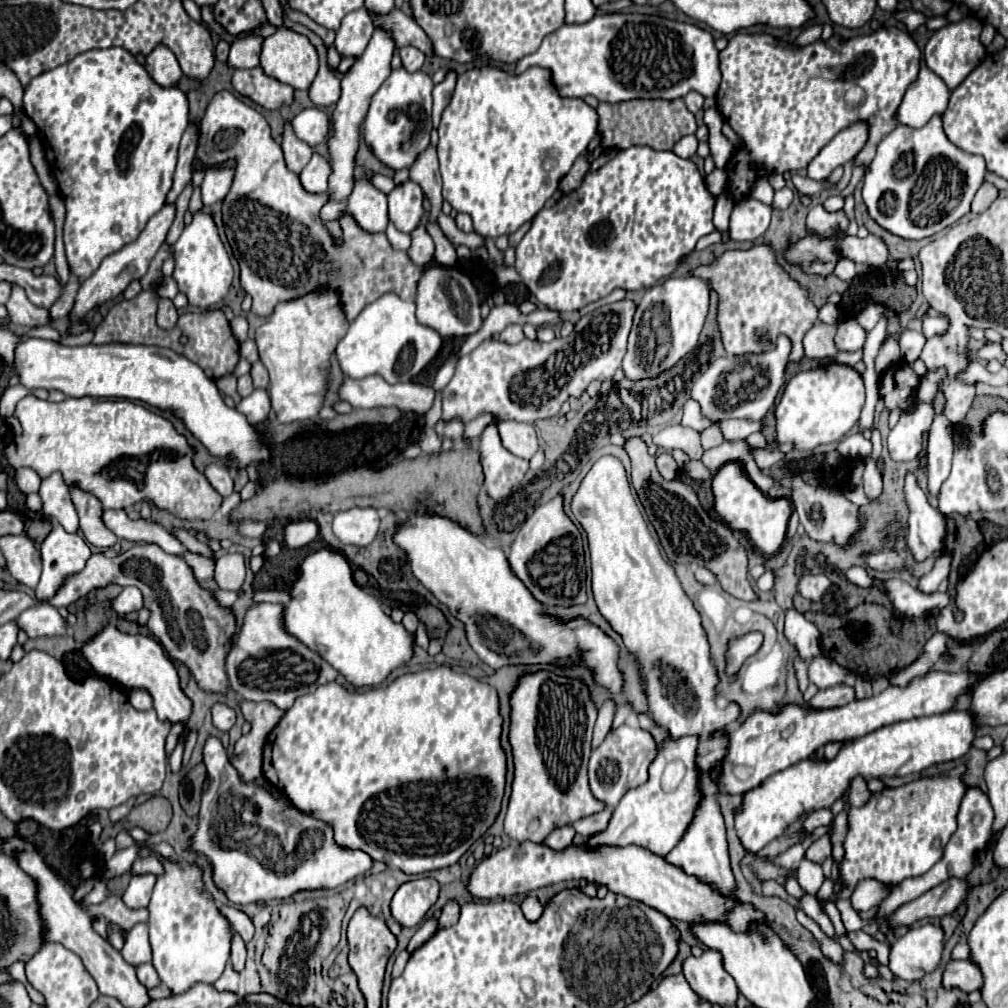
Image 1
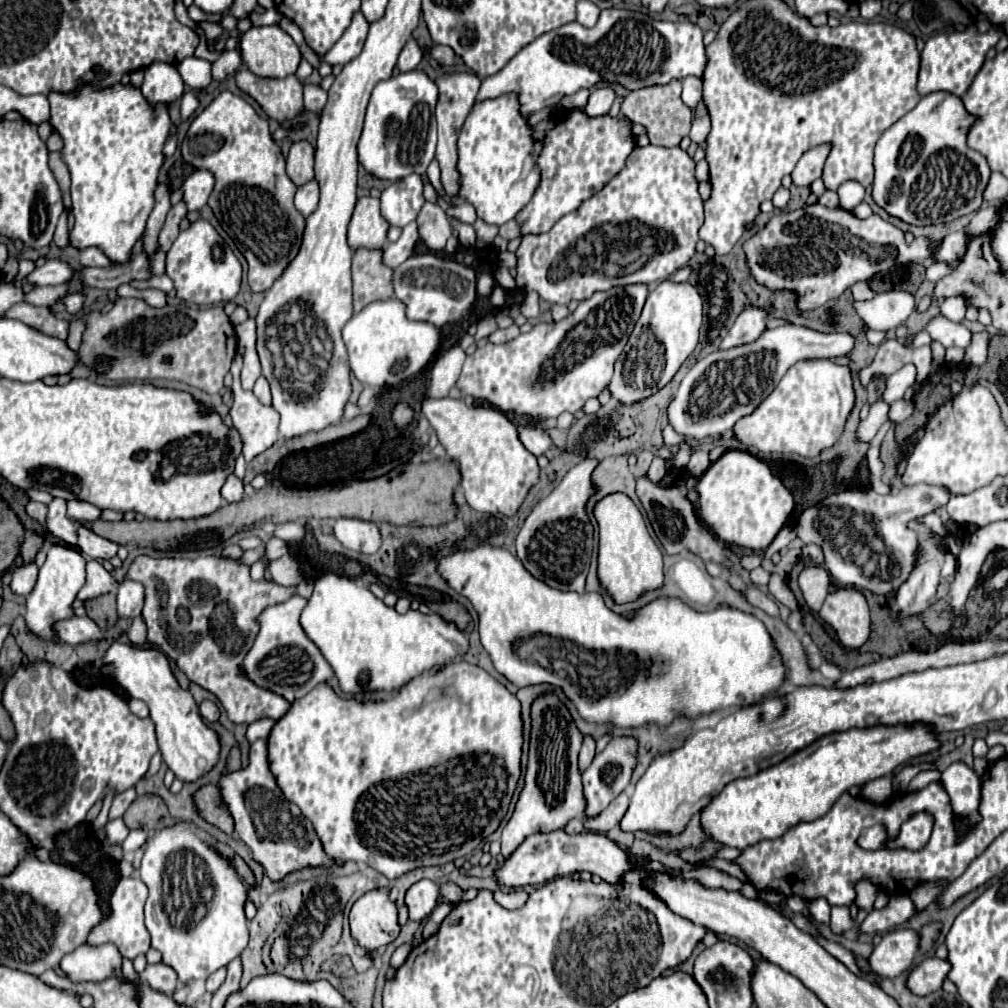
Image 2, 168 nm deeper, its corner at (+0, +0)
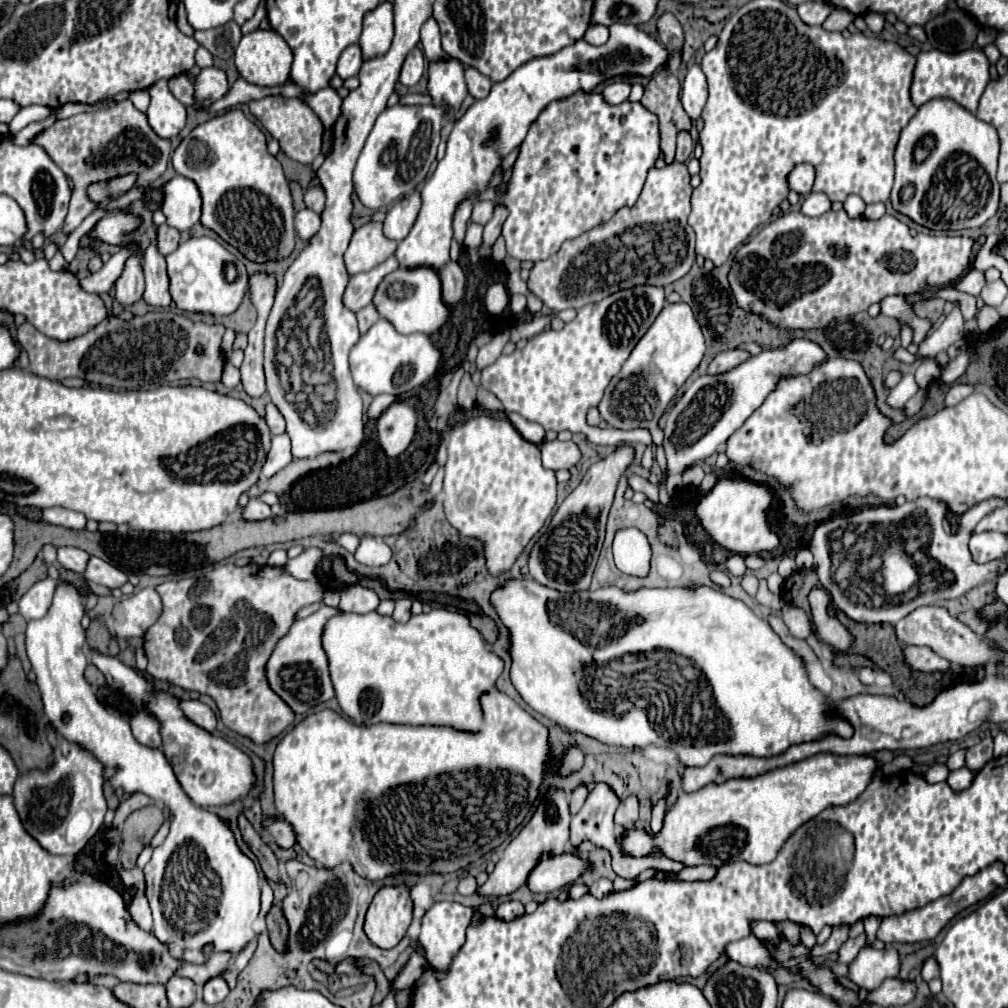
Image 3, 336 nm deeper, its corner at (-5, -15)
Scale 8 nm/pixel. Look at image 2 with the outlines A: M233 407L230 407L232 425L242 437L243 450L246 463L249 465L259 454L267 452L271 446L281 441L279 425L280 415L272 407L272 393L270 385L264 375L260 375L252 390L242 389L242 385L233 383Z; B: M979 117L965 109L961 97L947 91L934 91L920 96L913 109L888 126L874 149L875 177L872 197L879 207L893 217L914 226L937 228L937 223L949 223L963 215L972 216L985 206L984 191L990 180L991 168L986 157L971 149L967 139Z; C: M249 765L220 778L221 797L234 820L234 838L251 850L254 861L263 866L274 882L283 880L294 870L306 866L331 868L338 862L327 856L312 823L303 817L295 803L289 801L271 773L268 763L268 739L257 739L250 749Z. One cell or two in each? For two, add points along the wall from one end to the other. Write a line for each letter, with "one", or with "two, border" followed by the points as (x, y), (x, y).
A: two, border (252, 389), (254, 396), (262, 404), (271, 406)
B: one
C: one

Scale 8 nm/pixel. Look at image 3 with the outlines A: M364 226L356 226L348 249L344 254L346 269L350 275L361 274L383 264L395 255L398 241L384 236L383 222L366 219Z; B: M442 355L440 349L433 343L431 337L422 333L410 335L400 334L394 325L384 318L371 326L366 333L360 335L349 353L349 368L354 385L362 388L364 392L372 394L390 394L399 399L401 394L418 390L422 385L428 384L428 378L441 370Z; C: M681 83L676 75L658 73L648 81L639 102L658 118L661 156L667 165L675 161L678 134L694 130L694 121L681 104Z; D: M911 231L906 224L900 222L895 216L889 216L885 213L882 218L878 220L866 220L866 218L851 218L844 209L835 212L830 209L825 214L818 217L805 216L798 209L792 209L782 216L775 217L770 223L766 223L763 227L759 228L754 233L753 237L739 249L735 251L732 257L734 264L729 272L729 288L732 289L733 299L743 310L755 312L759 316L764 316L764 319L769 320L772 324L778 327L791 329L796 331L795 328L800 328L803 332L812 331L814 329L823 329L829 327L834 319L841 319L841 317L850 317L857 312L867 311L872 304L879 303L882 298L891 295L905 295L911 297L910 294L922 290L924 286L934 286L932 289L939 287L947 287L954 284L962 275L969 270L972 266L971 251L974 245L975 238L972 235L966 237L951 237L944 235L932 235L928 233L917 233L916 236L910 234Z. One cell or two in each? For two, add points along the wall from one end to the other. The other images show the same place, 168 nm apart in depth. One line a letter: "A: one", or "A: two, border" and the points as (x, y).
A: one
B: one
C: one
D: one

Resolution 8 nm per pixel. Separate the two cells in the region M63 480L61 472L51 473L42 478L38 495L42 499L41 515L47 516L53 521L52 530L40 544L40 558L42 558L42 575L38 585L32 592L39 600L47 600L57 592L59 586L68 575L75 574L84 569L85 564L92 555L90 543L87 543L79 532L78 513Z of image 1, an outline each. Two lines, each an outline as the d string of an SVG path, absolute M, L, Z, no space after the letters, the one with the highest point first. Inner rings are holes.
M55 472L42 478L38 495L42 499L41 515L60 523L67 532L75 533L79 531L78 513L71 502L69 489L61 472Z
M53 522L52 530L40 544L42 575L32 592L39 600L47 600L57 592L68 575L84 569L92 555L90 543L80 532L69 533L60 523Z

